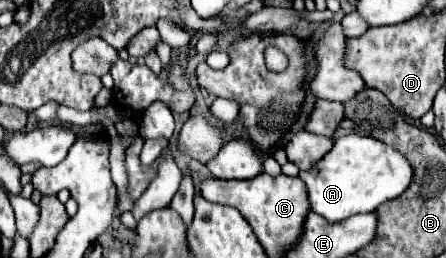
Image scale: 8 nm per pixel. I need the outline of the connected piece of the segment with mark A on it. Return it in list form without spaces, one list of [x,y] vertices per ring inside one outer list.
[[[349,133],[345,137],[337,137],[333,149],[307,173],[299,173],[299,177],[305,181],[307,191],[309,191],[309,203],[311,203],[311,211],[323,215],[327,221],[335,223],[335,221],[343,221],[351,215],[357,213],[369,213],[375,211],[379,205],[383,205],[385,201],[391,201],[395,197],[399,197],[409,183],[413,181],[413,167],[407,161],[407,157],[403,153],[399,153],[397,149],[373,139],[373,137],[363,137],[357,133]]]

